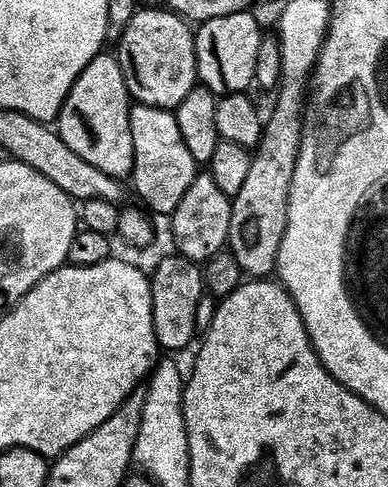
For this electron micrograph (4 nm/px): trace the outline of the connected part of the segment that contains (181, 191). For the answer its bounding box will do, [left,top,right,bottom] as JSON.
[130,105,198,214]

